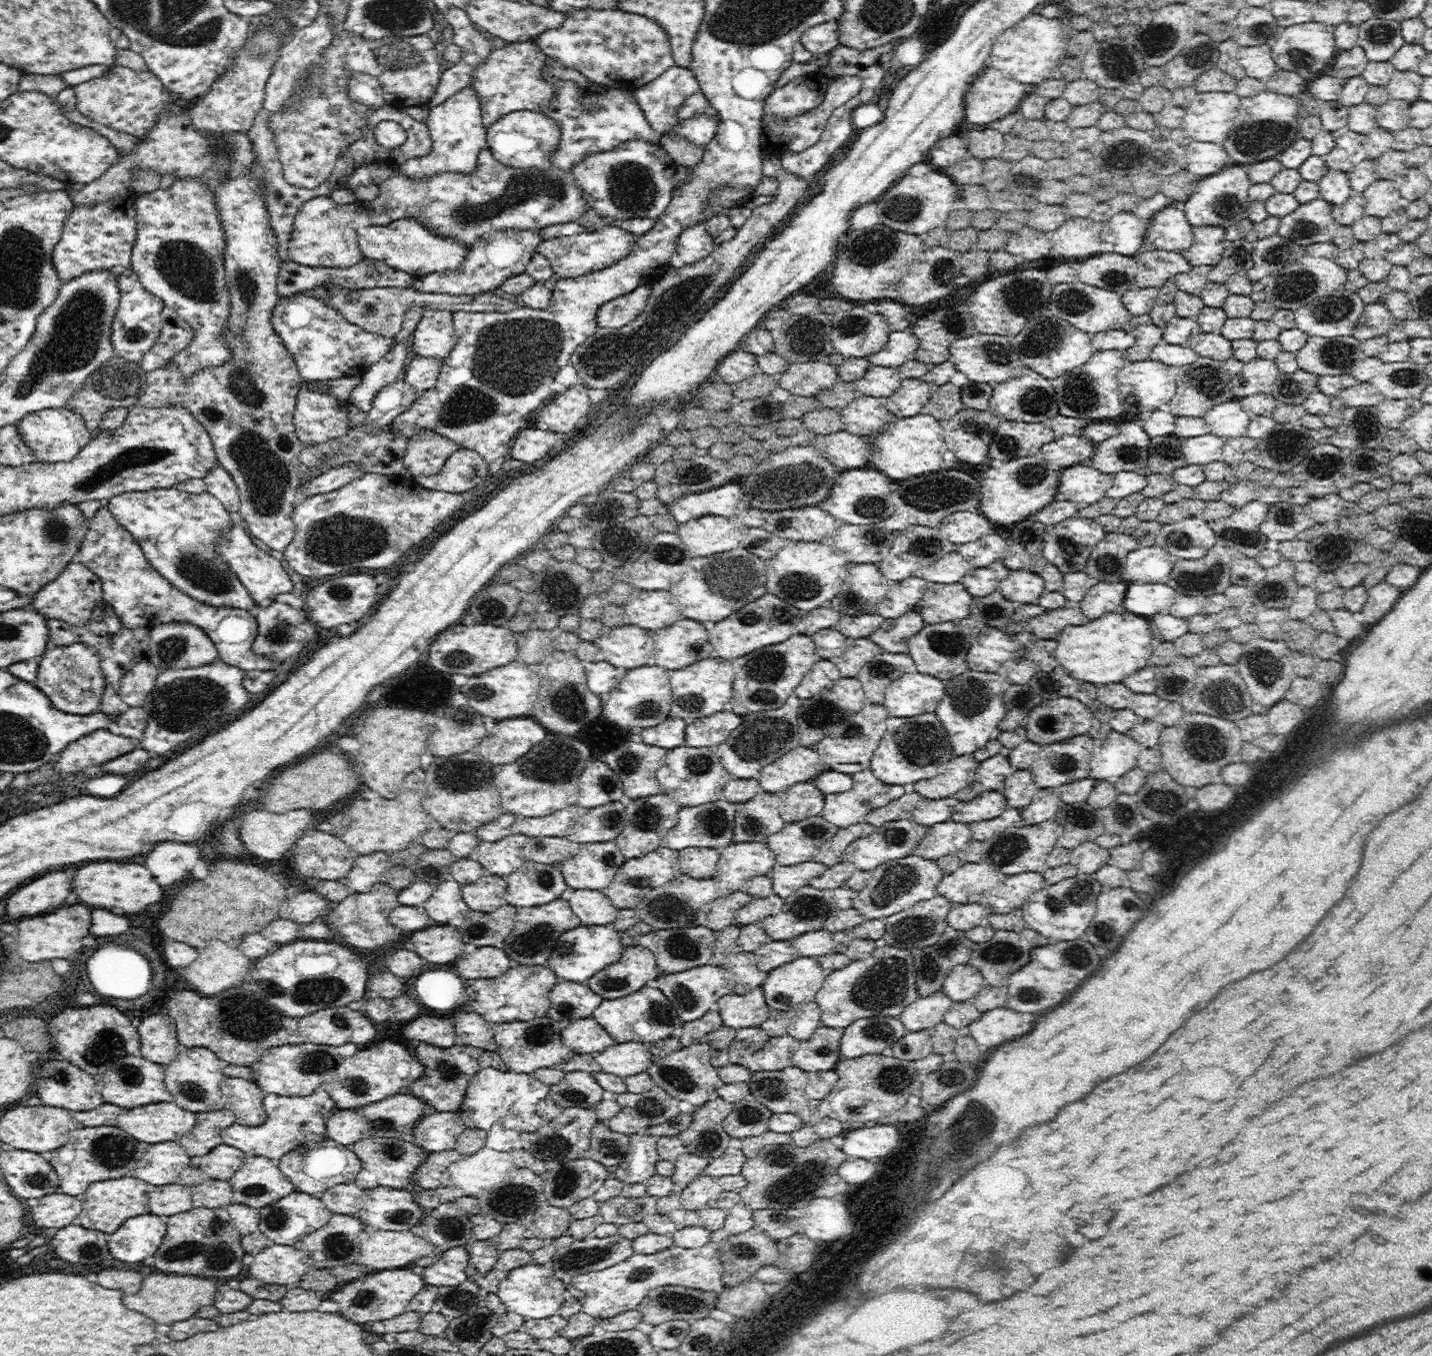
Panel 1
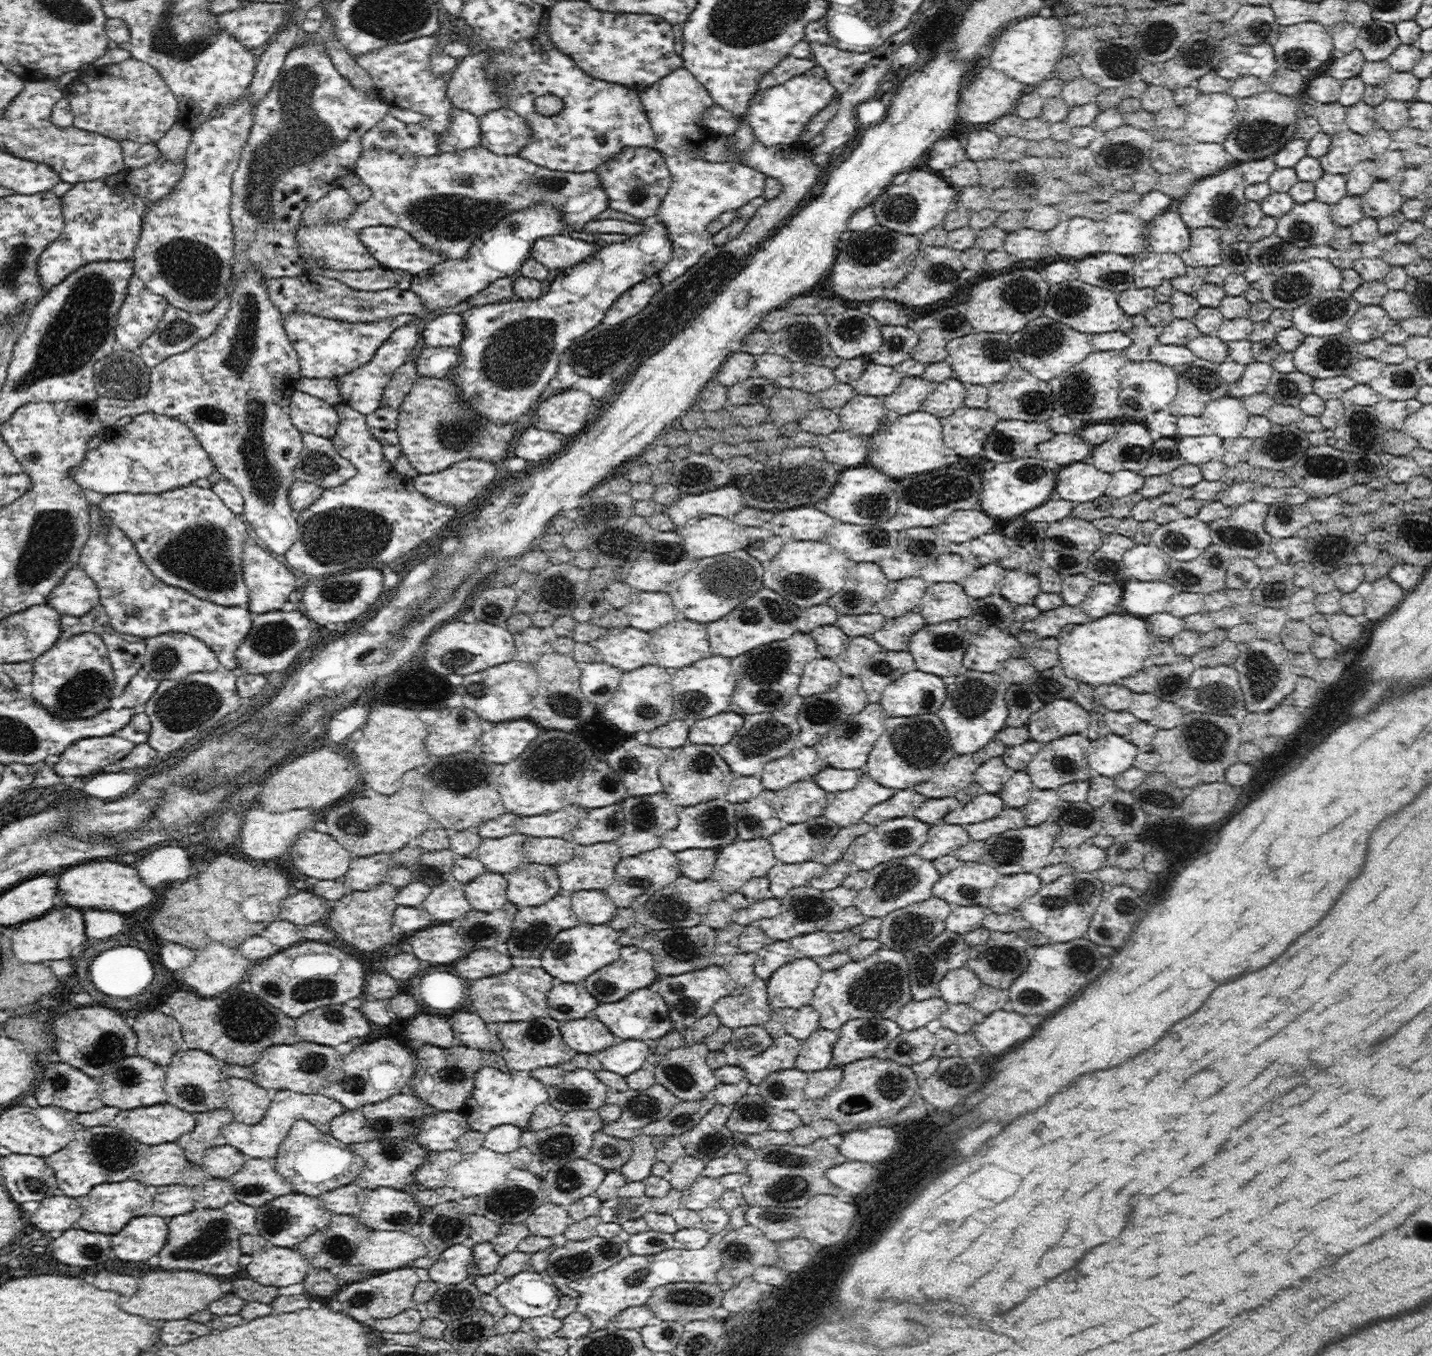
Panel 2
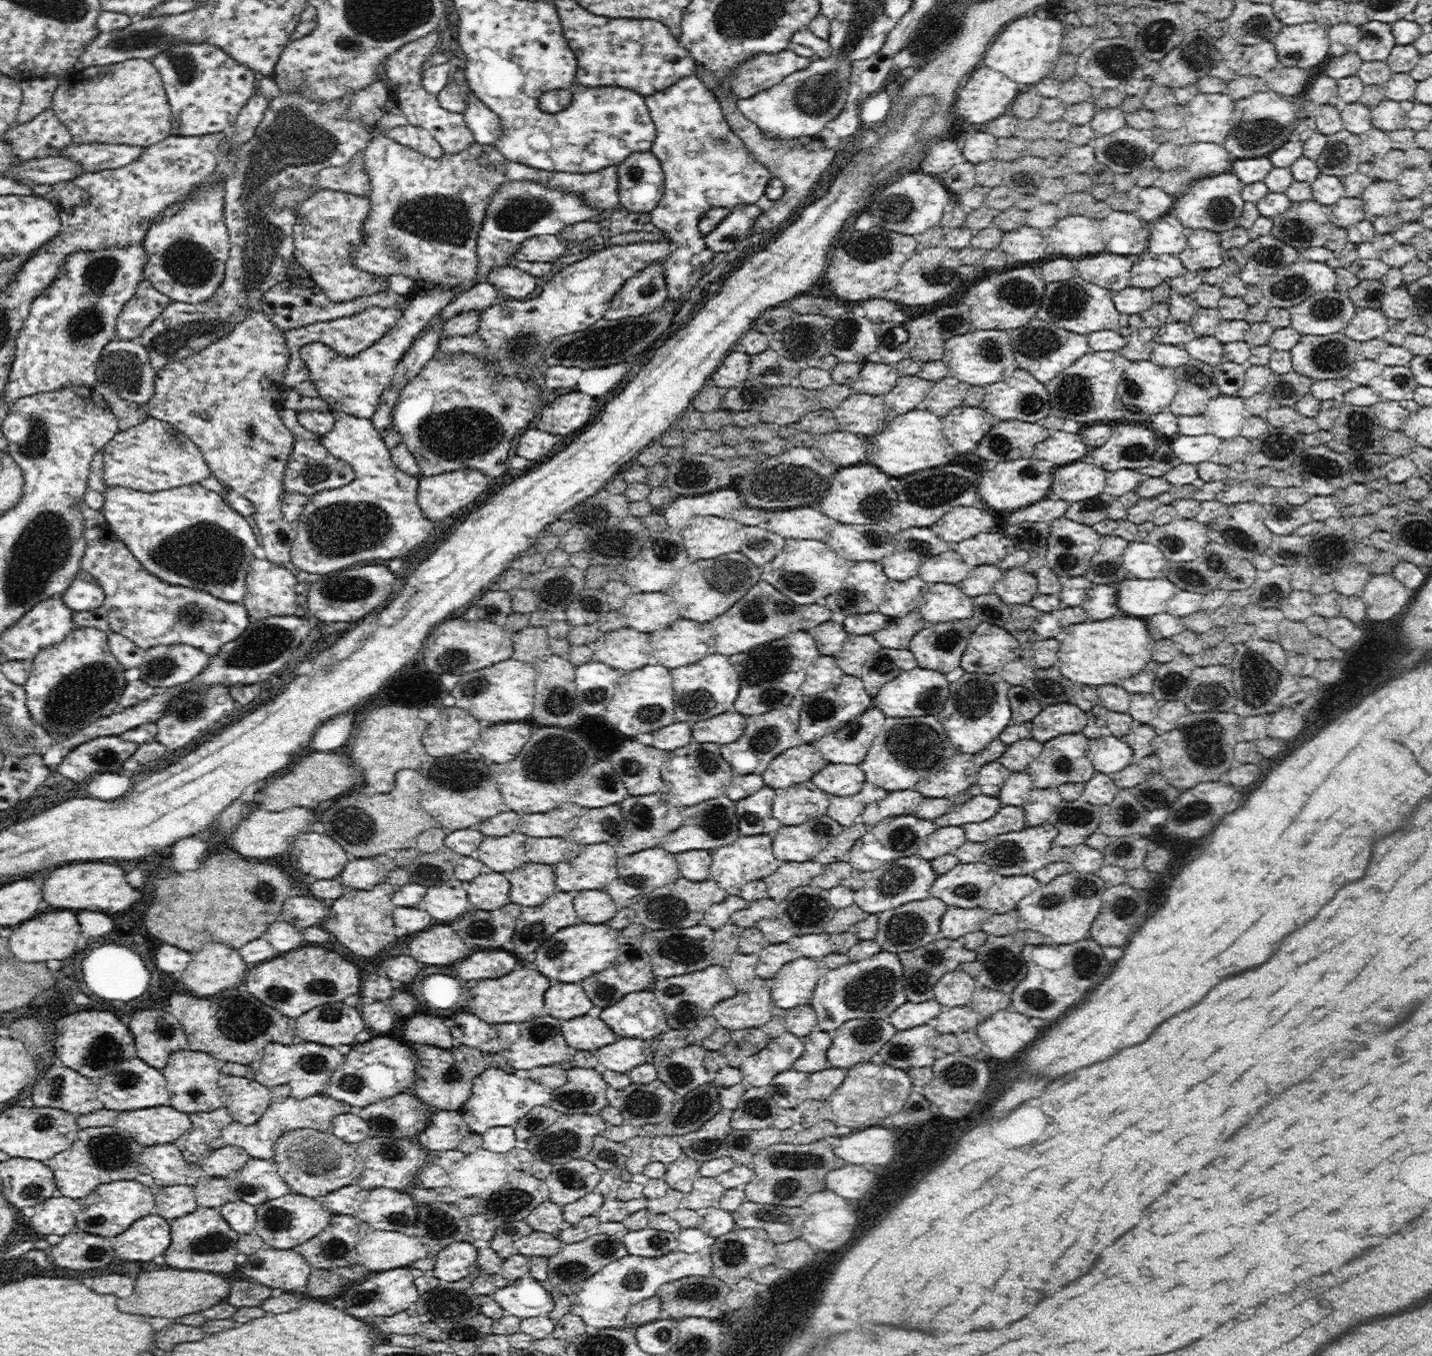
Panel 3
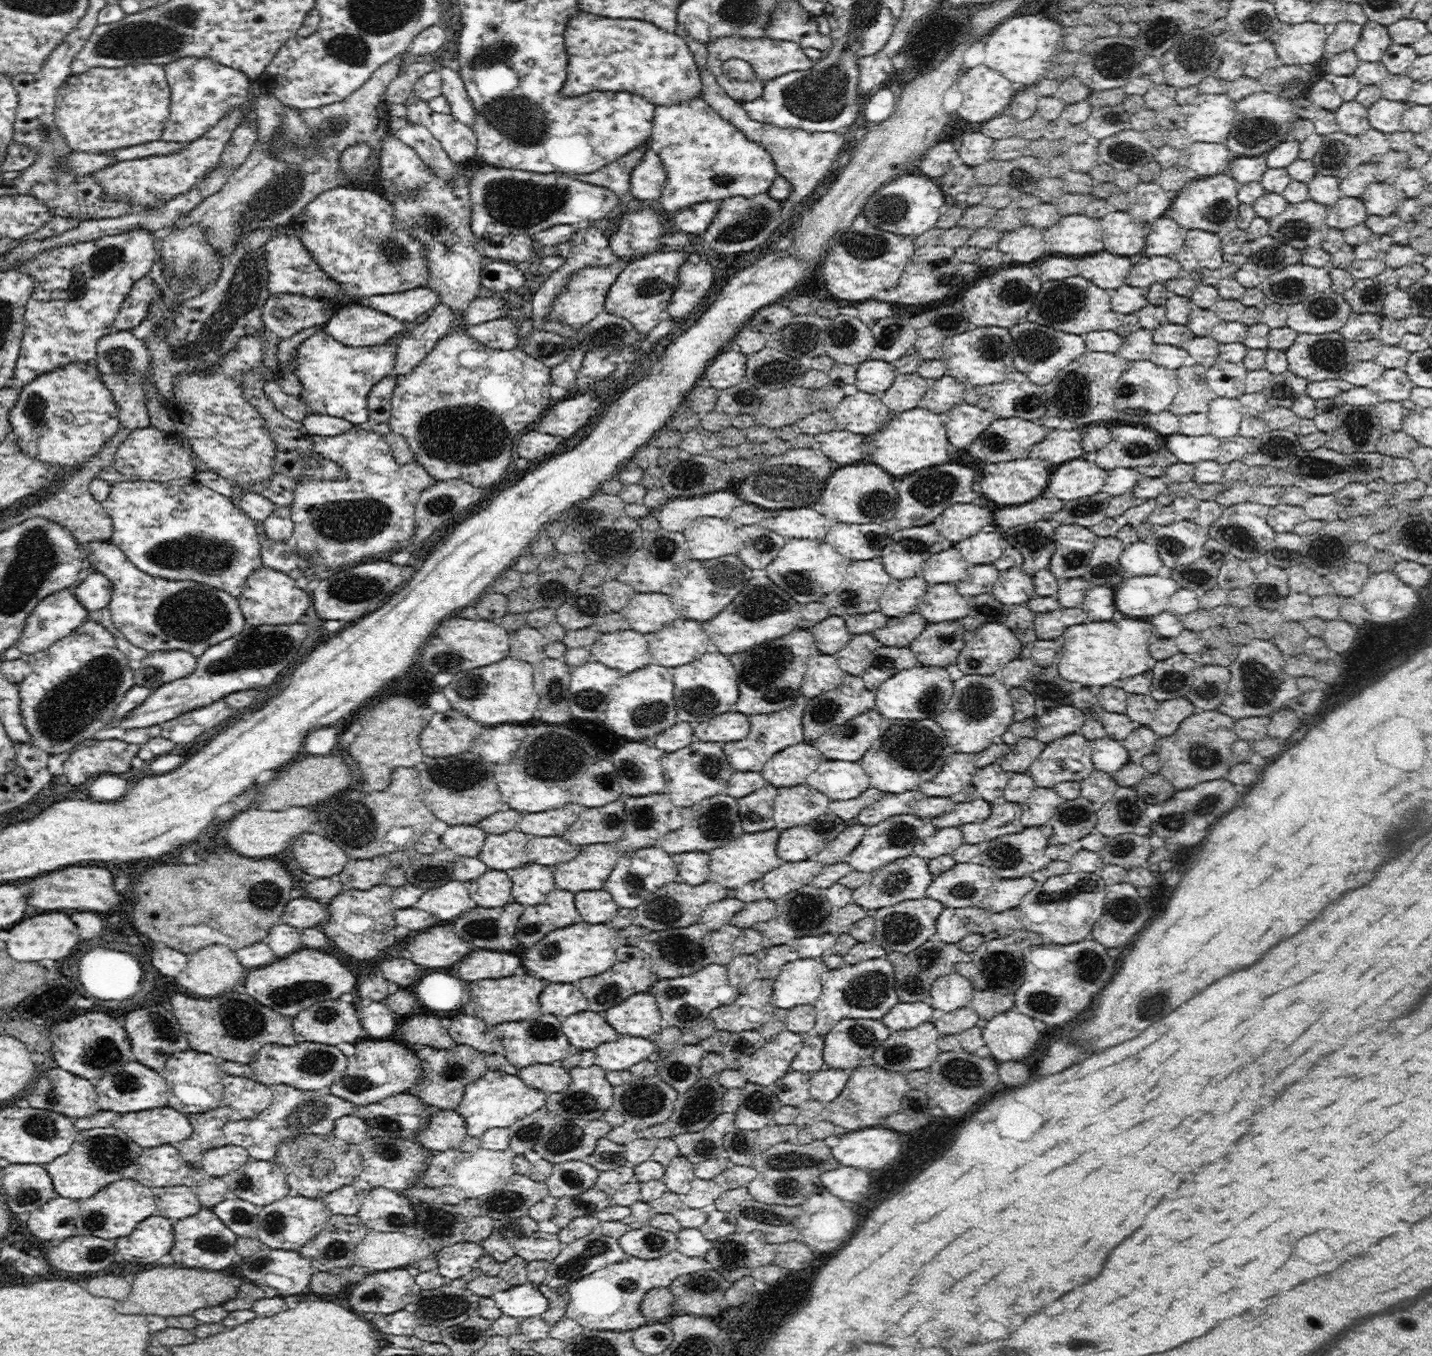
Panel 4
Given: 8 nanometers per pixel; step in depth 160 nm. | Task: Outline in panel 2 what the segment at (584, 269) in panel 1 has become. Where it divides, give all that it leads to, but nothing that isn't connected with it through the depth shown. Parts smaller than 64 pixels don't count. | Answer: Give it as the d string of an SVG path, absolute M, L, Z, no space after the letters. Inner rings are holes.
M568 234L548 235L536 240L530 256L549 270L576 266L599 250L596 243L570 237Z

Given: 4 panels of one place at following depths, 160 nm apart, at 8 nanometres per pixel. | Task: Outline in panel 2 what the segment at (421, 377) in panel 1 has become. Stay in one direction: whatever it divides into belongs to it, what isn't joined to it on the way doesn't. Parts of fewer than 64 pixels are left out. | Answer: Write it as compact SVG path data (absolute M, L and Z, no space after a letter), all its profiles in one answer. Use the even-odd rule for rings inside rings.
M428 346L416 358L416 366L419 376L444 378L449 376L461 360L459 346Z

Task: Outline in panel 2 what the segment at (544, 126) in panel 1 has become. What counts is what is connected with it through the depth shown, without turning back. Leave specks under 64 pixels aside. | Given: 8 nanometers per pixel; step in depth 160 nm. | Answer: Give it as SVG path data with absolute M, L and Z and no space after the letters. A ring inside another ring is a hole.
M510 108L492 110L480 116L481 145L498 155L518 156L530 142L530 127Z

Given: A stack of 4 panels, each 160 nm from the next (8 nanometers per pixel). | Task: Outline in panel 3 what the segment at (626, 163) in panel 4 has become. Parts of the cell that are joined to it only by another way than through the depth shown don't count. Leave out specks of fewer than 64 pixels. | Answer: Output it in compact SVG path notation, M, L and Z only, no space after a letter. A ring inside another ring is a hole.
M380 133L369 140L364 150L366 173L371 182L369 196L371 209L361 228L363 237L353 250L354 266L373 272L378 276L404 274L414 282L434 283L434 287L467 291L476 282L478 266L477 240L486 204L504 182L512 180L533 180L548 188L579 194L588 206L599 210L614 210L619 203L618 166L602 168L588 174L570 172L548 172L526 167L506 159L492 144L469 144L458 154L442 153L440 158L430 158L409 146Z

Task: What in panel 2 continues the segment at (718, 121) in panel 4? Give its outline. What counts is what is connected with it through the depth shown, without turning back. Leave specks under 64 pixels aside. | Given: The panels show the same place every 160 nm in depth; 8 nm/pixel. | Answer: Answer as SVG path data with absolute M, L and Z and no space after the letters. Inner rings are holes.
M685 67L670 72L649 87L639 93L641 105L656 135L654 148L662 153L671 175L670 188L656 212L657 220L666 225L674 249L670 262L658 272L662 284L667 285L715 247L713 235L705 228L707 224L723 212L737 210L752 198L763 196L767 177L738 162L714 163L695 156L696 147L716 142L719 134L705 123L705 110L714 106L714 100Z

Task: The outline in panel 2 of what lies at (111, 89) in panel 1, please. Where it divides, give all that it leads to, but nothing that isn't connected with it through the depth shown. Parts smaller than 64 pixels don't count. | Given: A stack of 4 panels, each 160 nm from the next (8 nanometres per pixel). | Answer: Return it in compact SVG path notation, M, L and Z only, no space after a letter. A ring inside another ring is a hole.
M133 57L121 64L81 72L65 86L62 95L70 104L74 127L120 142L128 139L140 144L154 143L177 123L178 102L166 81L151 65Z

